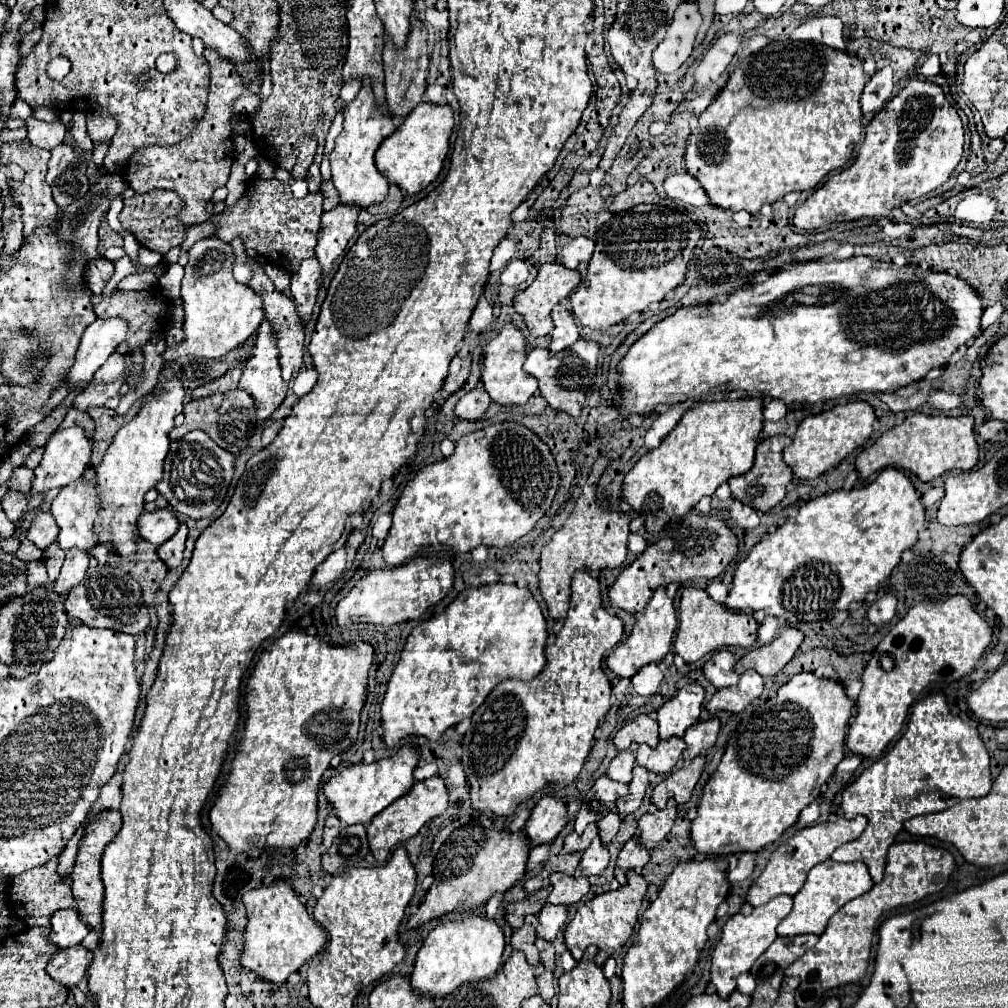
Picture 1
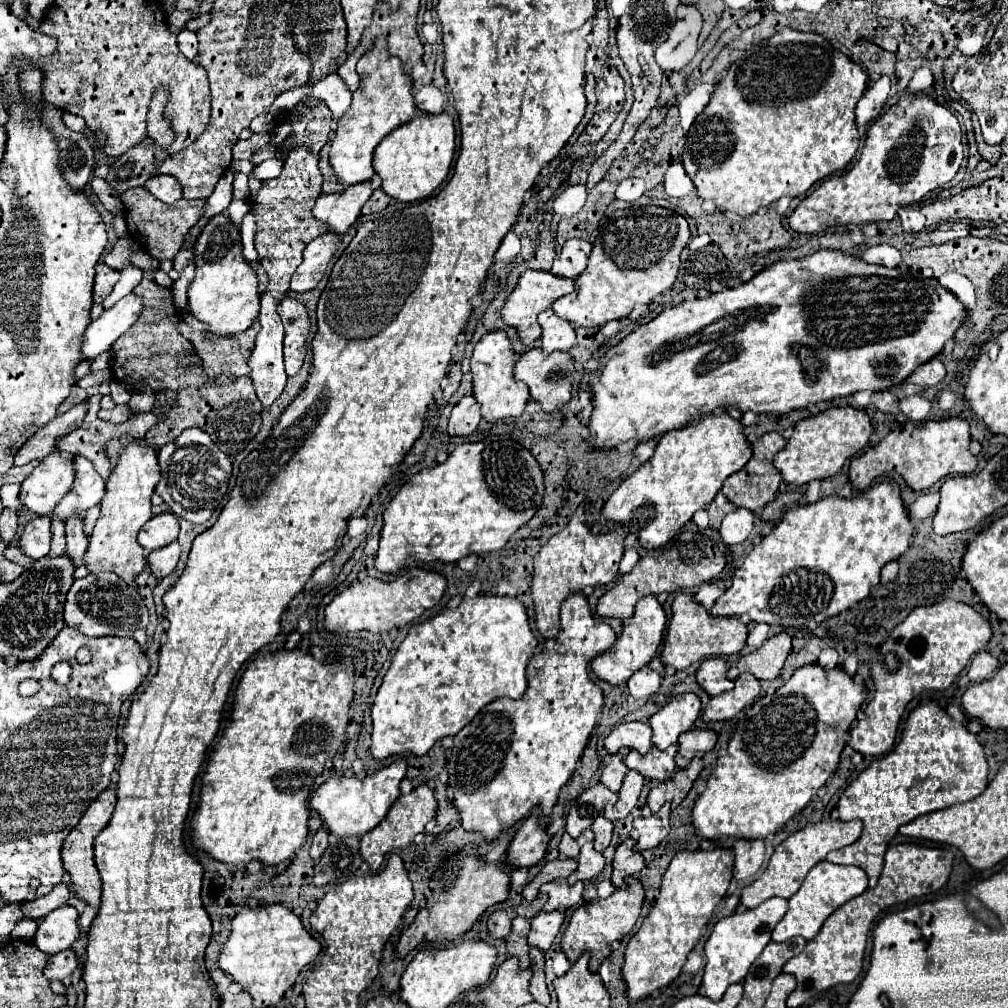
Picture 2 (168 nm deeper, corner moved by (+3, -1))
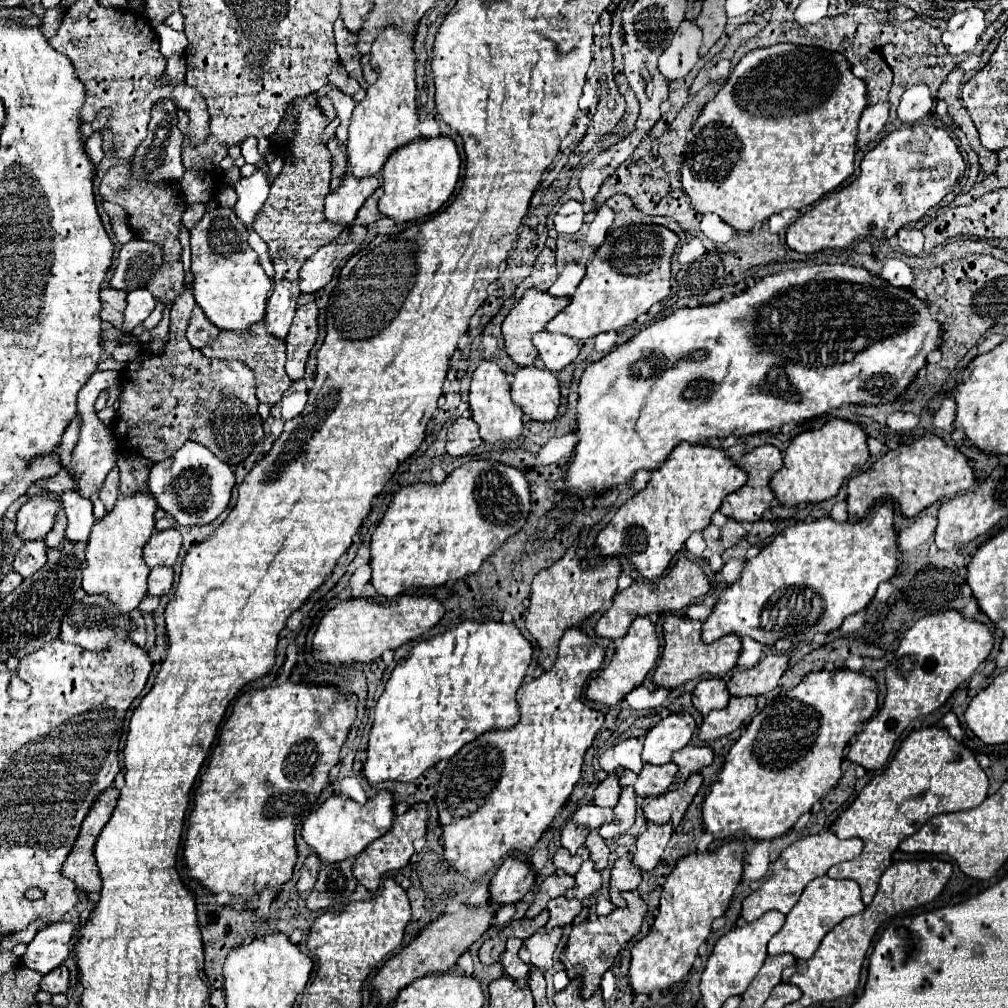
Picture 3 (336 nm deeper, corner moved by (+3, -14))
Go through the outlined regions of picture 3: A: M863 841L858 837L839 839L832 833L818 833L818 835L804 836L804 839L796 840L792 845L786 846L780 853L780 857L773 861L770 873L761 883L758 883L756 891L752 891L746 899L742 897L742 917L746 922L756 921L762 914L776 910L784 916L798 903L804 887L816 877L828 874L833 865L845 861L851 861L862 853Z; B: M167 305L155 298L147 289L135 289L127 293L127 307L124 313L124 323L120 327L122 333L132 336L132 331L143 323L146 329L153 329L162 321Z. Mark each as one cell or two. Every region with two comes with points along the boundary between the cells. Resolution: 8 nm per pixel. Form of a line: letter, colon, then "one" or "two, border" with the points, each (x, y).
A: one
B: two, border (155, 298), (153, 310), (141, 322)

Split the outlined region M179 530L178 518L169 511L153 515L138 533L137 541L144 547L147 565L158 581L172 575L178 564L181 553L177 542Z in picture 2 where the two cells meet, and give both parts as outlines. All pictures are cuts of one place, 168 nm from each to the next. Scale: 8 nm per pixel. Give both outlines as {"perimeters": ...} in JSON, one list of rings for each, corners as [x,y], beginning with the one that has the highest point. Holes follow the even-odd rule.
{"perimeters":[[[[162,512],[153,515],[137,536],[140,546],[144,547],[145,553],[163,548],[171,542],[177,541],[179,535],[179,522],[174,513]]],[[[174,541],[146,554],[147,565],[158,581],[165,576],[172,575],[180,558],[180,550],[179,542]]]]}

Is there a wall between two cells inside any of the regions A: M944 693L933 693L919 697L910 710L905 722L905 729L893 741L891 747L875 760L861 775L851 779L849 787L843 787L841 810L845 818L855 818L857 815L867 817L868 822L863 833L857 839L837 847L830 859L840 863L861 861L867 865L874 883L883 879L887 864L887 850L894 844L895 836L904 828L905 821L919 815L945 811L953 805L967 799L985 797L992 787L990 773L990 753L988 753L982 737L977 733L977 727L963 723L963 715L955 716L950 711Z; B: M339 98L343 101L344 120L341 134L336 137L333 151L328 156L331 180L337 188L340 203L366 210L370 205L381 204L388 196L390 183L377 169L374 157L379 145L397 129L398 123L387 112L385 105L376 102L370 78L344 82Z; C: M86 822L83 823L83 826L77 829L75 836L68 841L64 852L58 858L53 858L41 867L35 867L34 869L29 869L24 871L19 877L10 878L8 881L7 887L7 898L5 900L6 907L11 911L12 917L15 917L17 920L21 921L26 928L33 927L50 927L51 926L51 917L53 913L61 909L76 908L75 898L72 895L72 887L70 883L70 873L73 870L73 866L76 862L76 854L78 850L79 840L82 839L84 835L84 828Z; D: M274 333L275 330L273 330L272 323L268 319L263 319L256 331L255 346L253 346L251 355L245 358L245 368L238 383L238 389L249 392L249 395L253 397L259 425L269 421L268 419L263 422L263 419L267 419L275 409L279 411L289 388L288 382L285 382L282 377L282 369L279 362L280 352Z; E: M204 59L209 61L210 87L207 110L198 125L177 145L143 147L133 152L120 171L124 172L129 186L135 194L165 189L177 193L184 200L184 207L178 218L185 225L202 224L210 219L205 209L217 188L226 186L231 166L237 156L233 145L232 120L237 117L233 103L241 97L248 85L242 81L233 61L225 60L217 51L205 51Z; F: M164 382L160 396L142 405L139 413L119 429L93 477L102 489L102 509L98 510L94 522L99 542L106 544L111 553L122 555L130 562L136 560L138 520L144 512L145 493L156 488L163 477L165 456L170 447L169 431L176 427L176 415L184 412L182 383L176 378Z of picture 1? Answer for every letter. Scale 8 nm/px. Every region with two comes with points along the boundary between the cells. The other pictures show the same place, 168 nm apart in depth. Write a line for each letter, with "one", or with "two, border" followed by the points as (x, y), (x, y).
A: one
B: two, border (362, 80), (356, 95), (344, 106)
C: two, border (58, 858), (56, 872), (62, 877), (69, 878)
D: one
E: one
F: one

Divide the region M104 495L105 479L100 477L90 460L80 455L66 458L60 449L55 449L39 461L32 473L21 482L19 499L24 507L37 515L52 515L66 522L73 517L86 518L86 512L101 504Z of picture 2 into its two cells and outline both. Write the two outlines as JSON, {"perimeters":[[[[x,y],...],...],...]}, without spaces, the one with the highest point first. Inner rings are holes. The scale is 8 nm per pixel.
{"perimeters":[[[[55,449],[21,482],[20,503],[37,515],[50,516],[52,509],[70,493],[74,479],[74,459],[66,458],[60,449]]],[[[75,456],[75,479],[70,493],[52,509],[51,515],[62,522],[73,517],[86,518],[90,508],[98,506],[106,495],[105,479],[100,477],[92,462],[83,456]]]]}

